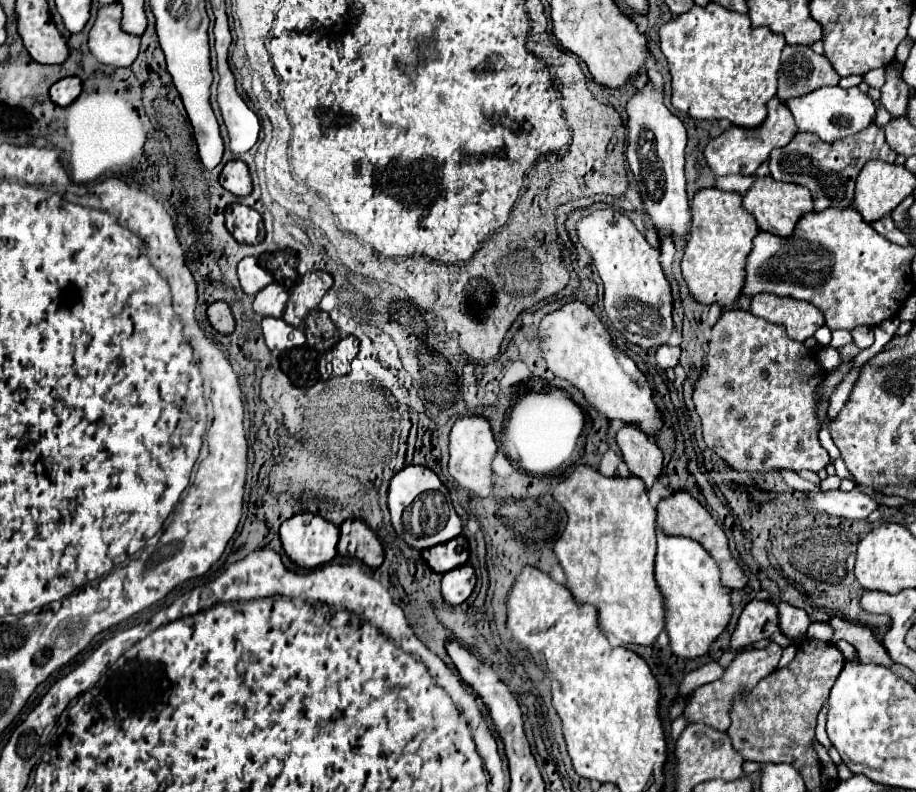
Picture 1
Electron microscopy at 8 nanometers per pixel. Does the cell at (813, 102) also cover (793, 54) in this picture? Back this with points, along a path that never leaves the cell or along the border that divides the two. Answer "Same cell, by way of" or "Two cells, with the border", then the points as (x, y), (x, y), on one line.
Two cells, with the border (782, 101), (803, 97), (808, 93), (813, 93), (816, 89), (820, 89), (820, 87), (838, 86)

